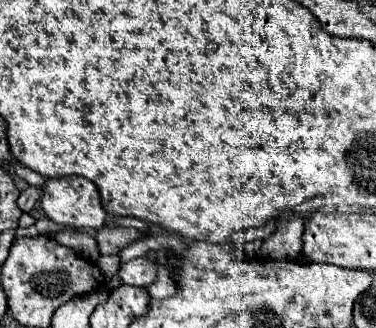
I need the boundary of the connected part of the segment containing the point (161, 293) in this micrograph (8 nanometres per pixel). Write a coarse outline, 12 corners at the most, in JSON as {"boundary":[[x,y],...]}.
{"boundary":[[166,266],[158,268],[158,280],[147,288],[151,298],[175,294],[176,282]]}

